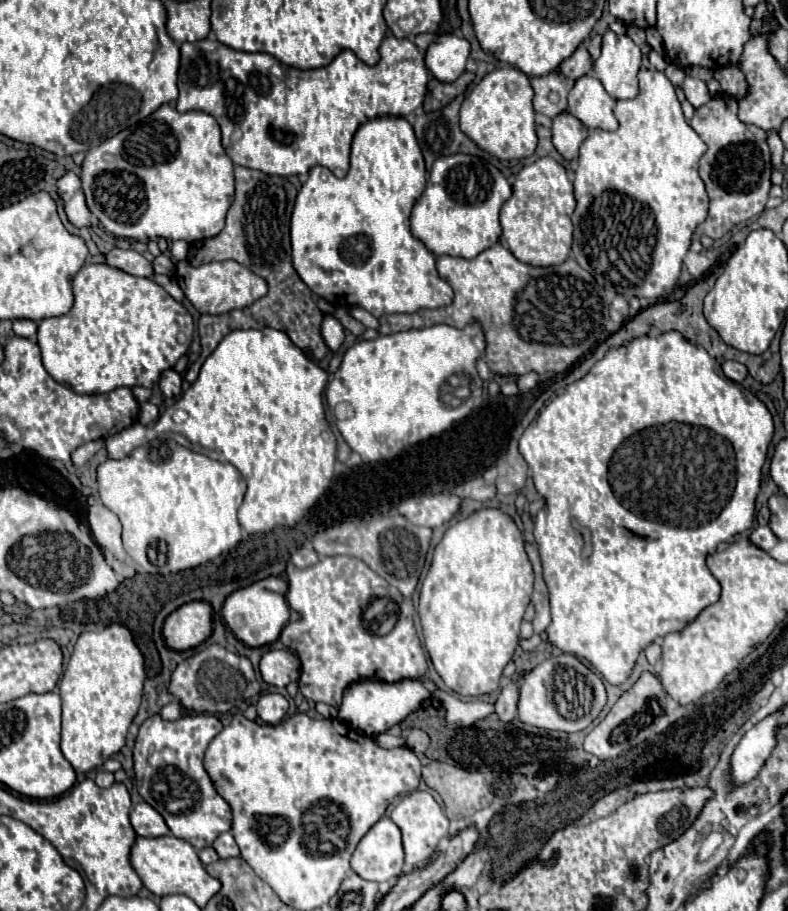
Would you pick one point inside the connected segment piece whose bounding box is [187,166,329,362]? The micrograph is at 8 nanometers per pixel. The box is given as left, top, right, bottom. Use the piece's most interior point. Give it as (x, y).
(256, 235)

